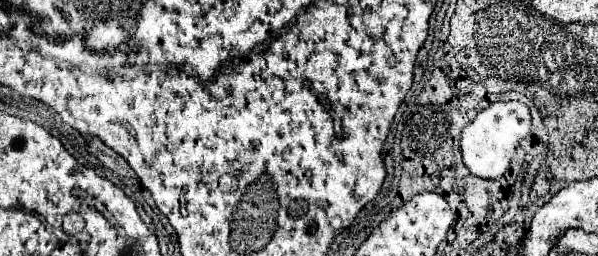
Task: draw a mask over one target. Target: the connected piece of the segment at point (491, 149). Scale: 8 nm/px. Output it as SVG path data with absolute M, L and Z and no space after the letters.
M504 100L490 104L476 116L472 124L468 124L462 130L460 148L462 148L464 164L474 176L500 178L510 168L512 156L516 154L520 140L530 134L530 128L532 128L532 116L530 116L530 108L524 102Z

